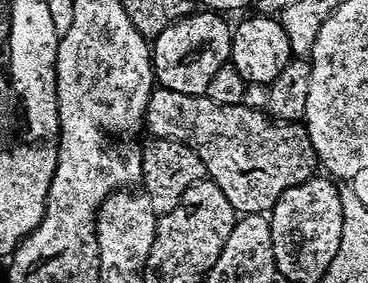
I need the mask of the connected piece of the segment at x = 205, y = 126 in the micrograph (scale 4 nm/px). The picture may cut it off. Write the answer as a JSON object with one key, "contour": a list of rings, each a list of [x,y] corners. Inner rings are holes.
{"contour":[[[158,86],[150,93],[144,128],[151,137],[168,138],[184,142],[200,158],[206,167],[209,179],[224,190],[224,198],[232,202],[235,213],[247,212],[269,213],[276,206],[280,194],[300,182],[309,180],[315,175],[319,167],[318,155],[314,153],[312,142],[306,133],[305,123],[302,122],[275,122],[265,111],[256,108],[247,108],[245,104],[236,106],[220,106],[212,102],[205,95],[193,96],[192,94],[176,94],[176,90]]]}

